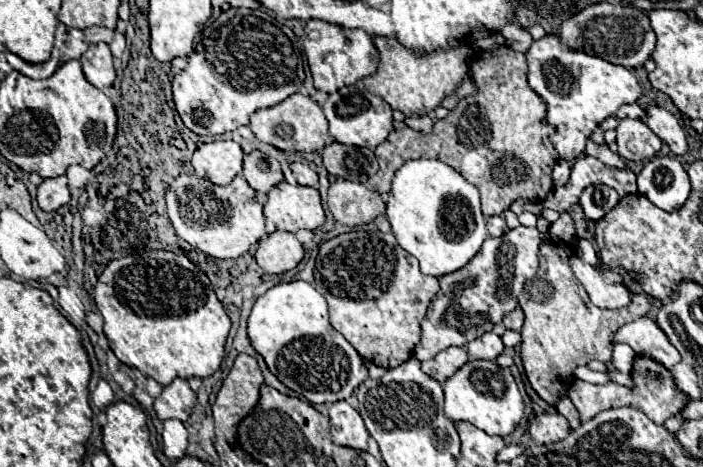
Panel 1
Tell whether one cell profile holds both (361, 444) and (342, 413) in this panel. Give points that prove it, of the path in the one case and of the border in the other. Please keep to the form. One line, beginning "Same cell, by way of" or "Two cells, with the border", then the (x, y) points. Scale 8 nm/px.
Same cell, by way of (348, 432)

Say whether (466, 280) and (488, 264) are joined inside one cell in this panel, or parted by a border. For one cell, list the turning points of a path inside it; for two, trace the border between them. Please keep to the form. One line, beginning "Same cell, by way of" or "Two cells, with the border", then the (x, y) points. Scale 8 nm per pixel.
Same cell, by way of (477, 267)

